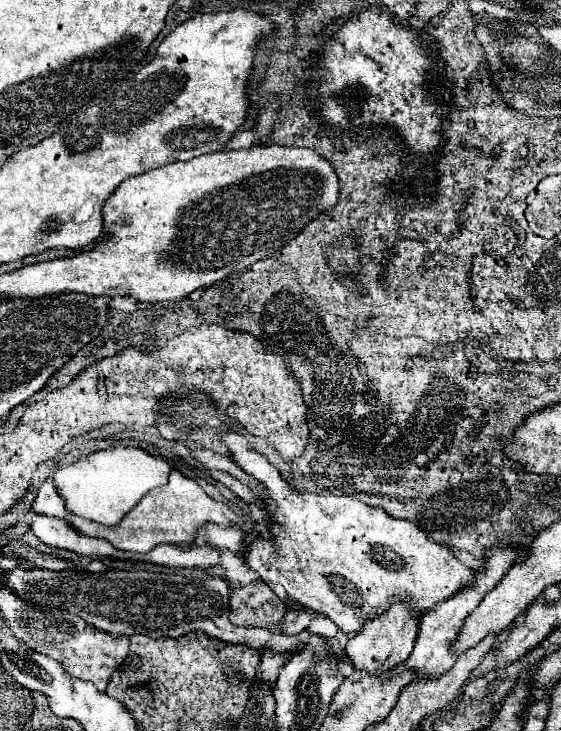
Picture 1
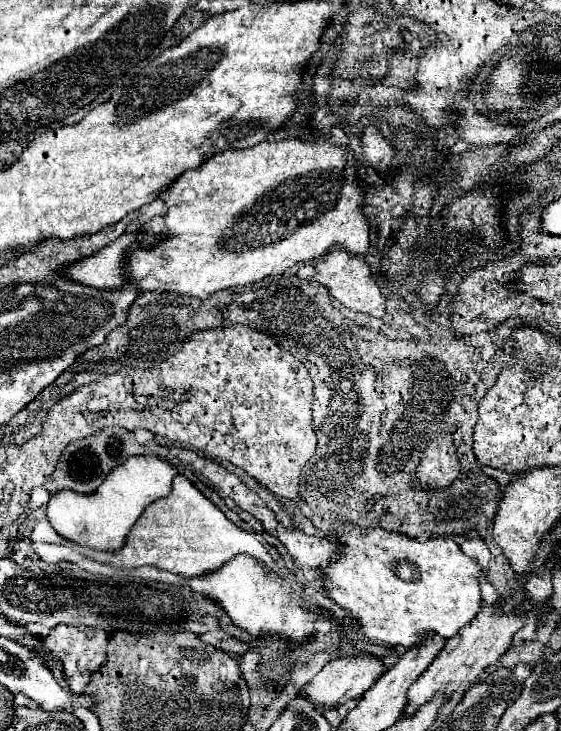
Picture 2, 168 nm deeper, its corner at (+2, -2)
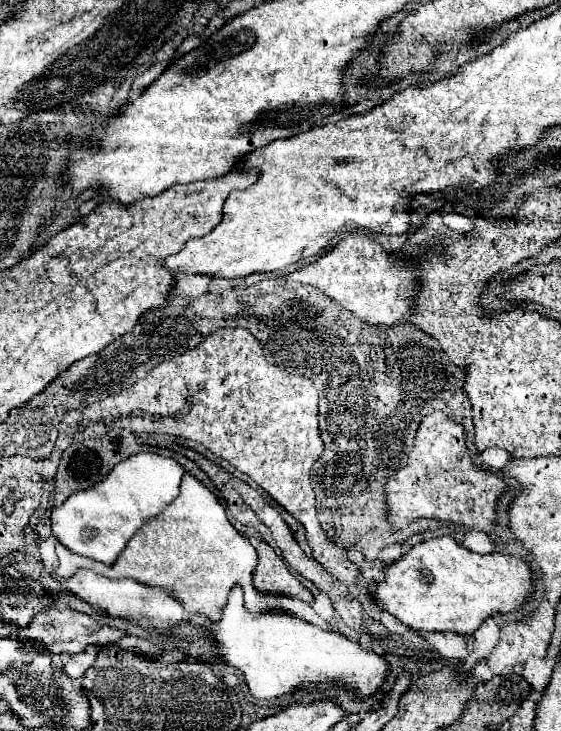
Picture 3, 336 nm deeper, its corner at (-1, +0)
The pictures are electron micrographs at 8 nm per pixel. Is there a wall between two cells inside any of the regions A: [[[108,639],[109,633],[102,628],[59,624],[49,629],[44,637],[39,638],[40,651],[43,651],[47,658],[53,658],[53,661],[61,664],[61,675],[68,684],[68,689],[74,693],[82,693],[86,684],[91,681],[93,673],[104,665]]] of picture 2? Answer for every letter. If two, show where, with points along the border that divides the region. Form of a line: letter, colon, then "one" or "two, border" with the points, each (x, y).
A: one

